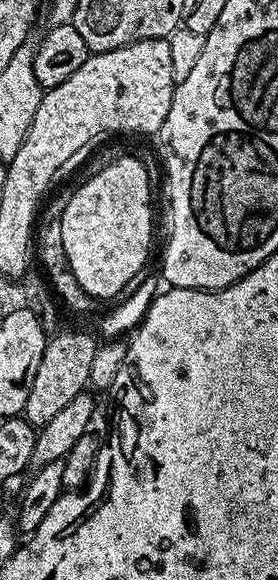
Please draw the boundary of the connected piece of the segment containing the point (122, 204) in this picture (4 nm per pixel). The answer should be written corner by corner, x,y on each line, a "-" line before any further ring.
121,156
106,168
99,169
90,180
72,189
67,210
63,210
61,229
63,250
75,282
79,282
82,290
94,301
112,301
120,297
142,275
141,267
148,262
149,247
153,244
153,208
149,205
148,170
133,156

